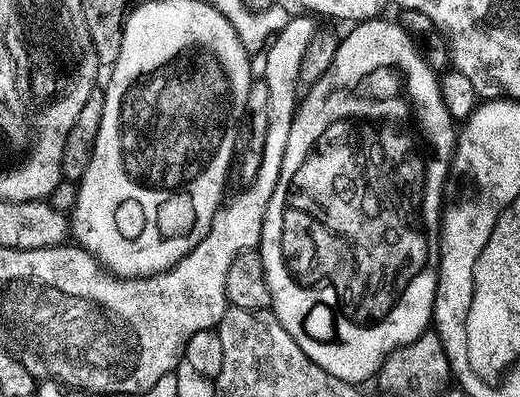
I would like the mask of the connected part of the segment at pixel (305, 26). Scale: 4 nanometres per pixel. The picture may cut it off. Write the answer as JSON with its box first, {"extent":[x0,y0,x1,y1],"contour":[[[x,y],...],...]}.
{"extent":[261,16,317,155],"contour":[[[292,16],[291,22],[280,33],[275,34],[265,50],[265,56],[262,58],[264,61],[261,80],[265,83],[265,87],[269,87],[269,103],[266,107],[265,147],[263,149],[266,154],[281,155],[285,151],[285,143],[289,139],[289,127],[293,127],[297,108],[297,79],[301,71],[301,59],[305,59],[309,47],[316,40],[315,24],[317,24],[317,21],[314,16]]]}

